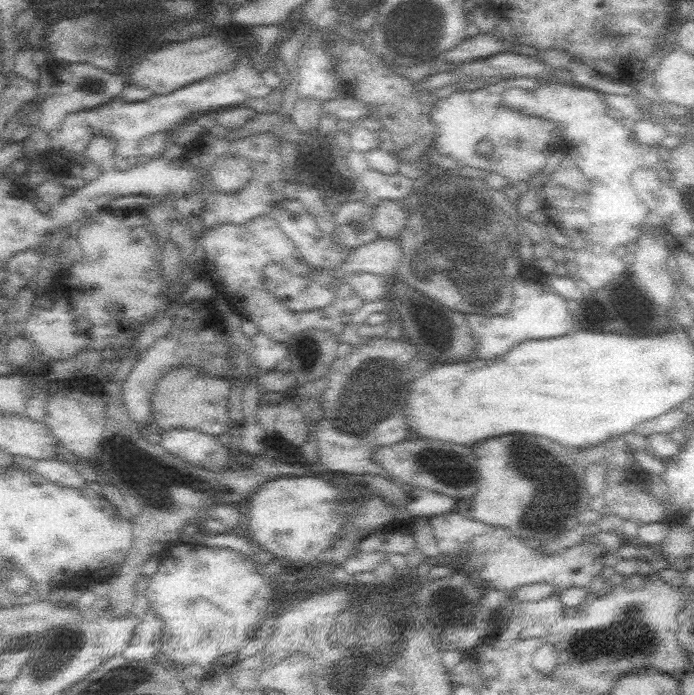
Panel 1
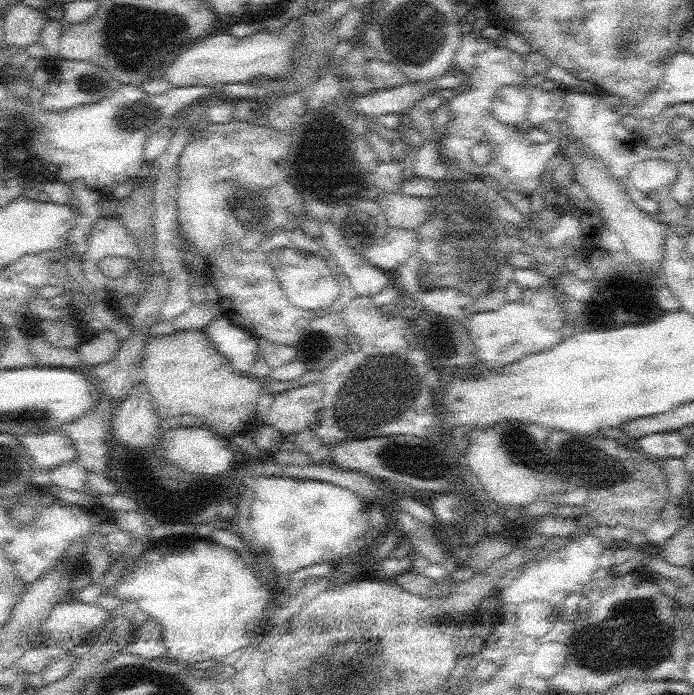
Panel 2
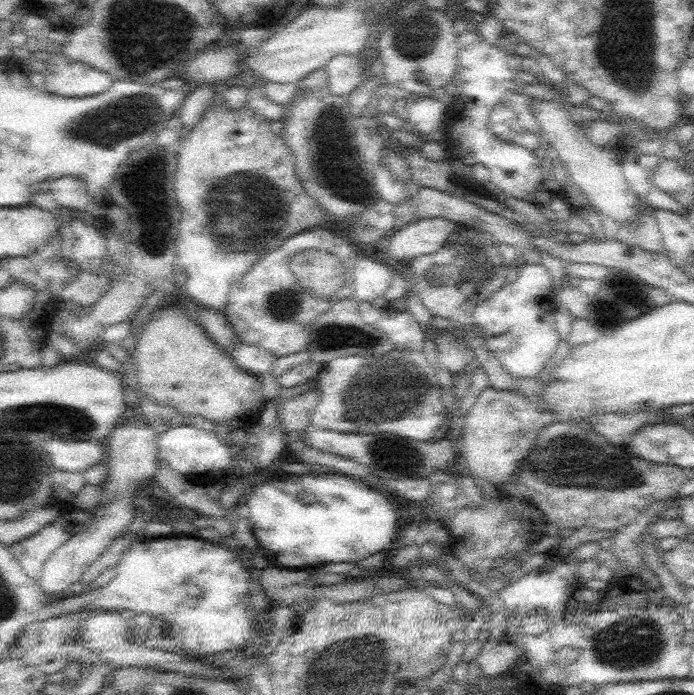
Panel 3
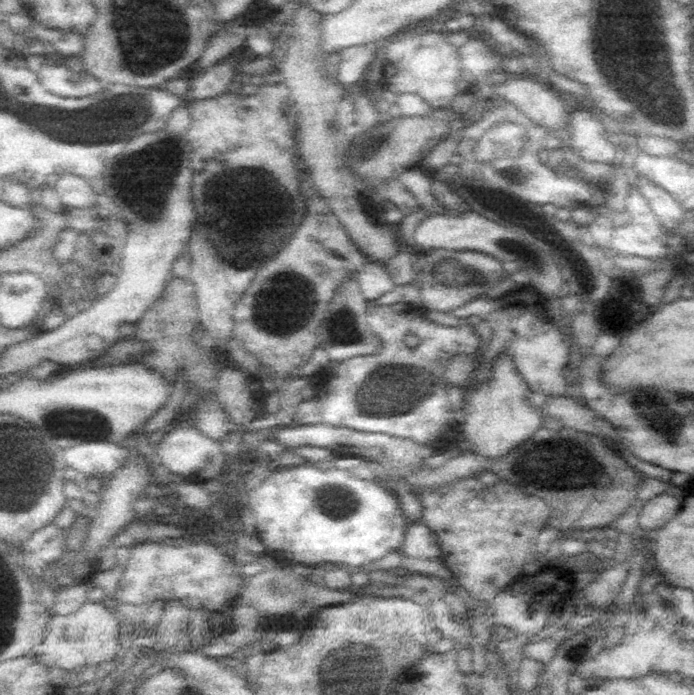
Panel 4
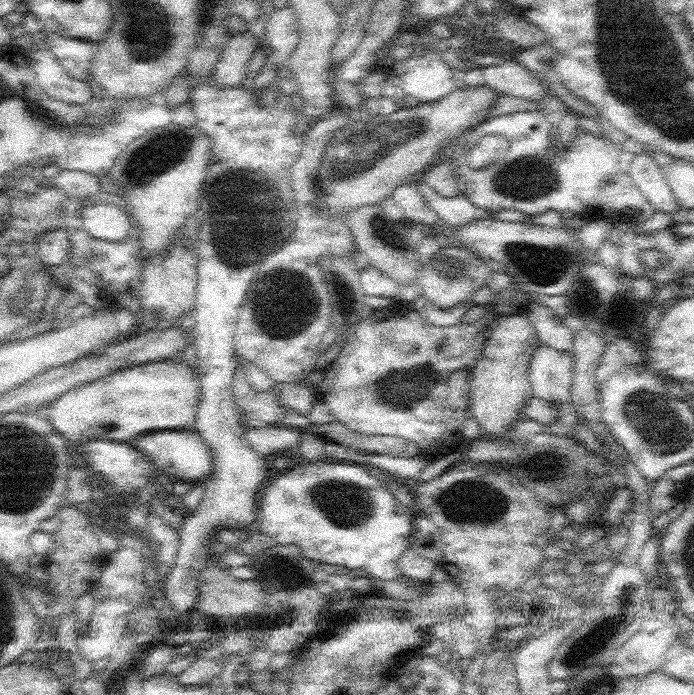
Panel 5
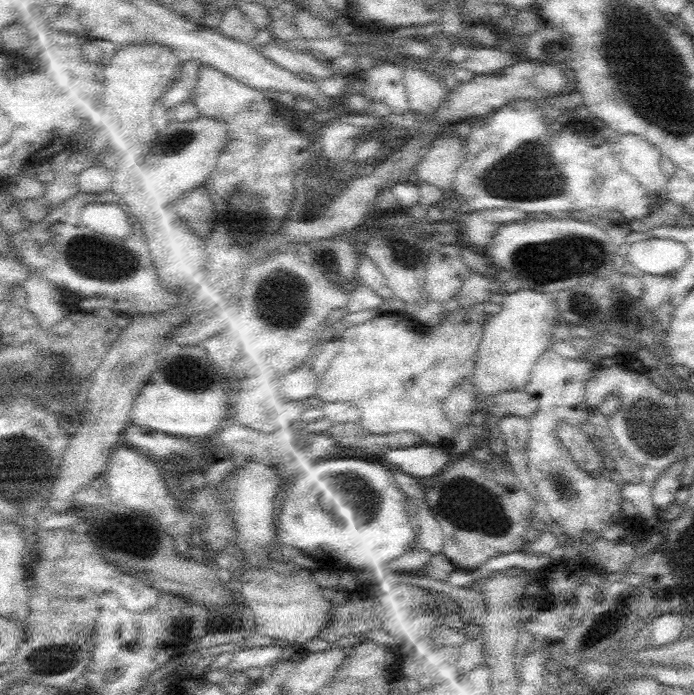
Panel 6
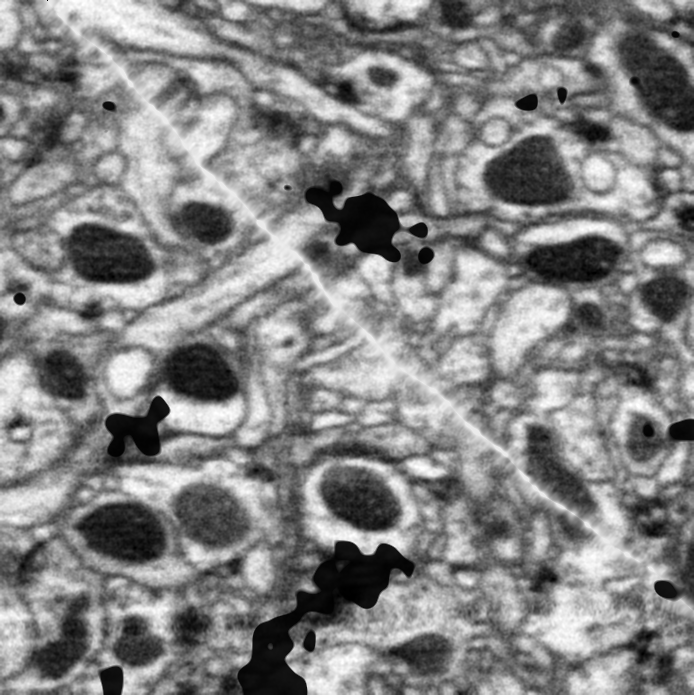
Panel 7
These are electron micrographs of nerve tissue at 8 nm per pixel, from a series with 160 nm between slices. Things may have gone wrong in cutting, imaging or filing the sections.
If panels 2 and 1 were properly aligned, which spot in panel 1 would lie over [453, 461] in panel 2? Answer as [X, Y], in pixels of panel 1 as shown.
[453, 461]

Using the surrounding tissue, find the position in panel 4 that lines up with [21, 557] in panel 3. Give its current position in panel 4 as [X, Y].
[21, 557]

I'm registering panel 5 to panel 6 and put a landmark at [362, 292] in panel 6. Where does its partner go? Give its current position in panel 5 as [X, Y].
[364, 295]

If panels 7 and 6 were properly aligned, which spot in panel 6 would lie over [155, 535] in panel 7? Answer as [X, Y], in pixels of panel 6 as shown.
[154, 535]

